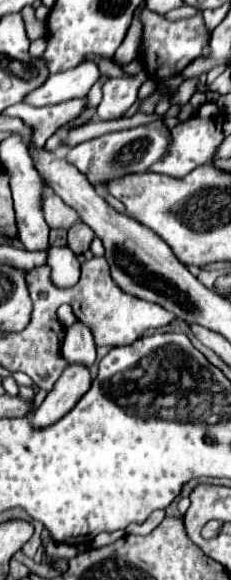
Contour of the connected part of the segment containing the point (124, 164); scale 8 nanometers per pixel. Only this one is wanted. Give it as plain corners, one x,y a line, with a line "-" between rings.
154,121
150,125
114,131
84,141
68,151
66,161
78,167
78,171
82,171
96,189
104,189
104,185
108,185
114,179
122,179
126,175
142,173
144,169
148,169
154,163
154,159
160,159
160,155
164,155
164,147
168,147
168,129
162,121

